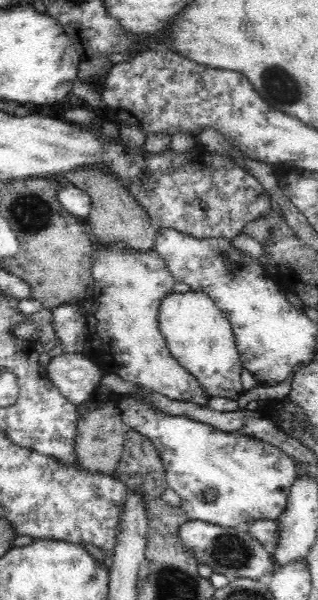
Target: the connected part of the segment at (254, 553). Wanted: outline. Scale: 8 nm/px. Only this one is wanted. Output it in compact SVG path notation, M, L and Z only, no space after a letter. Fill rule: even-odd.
M189 520L179 527L179 540L193 554L197 564L208 565L212 573L221 573L229 578L248 577L257 580L262 575L272 575L277 571L271 553L267 553L263 544L247 533L243 526L227 528L205 521Z

